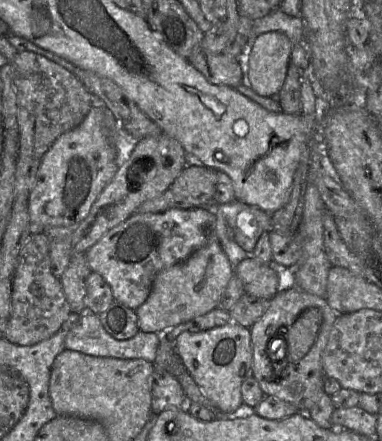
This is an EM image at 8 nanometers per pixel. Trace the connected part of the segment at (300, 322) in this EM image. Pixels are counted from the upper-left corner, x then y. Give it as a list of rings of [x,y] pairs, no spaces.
[[[310,307],[305,309],[291,326],[286,327],[285,339],[289,343],[287,359],[290,362],[299,362],[309,352],[322,323],[322,311]]]

